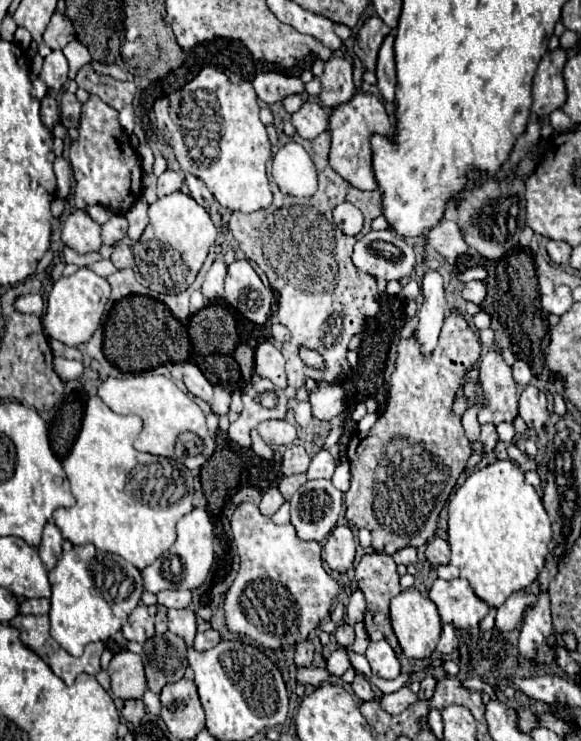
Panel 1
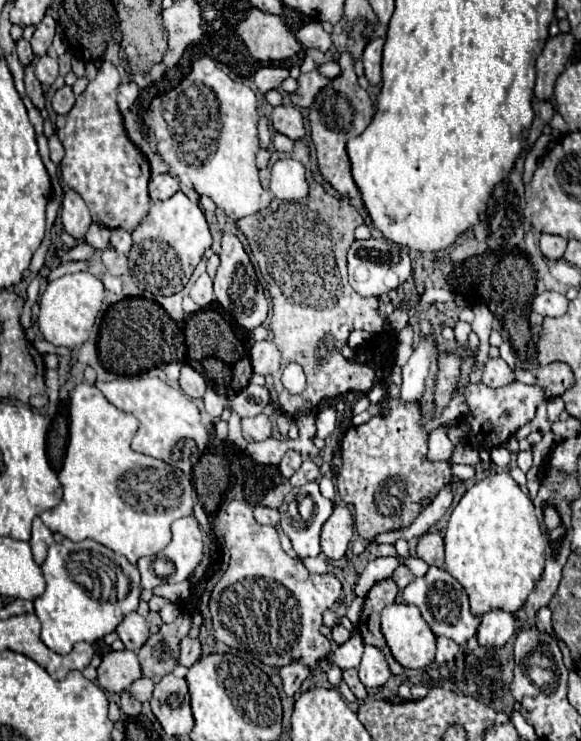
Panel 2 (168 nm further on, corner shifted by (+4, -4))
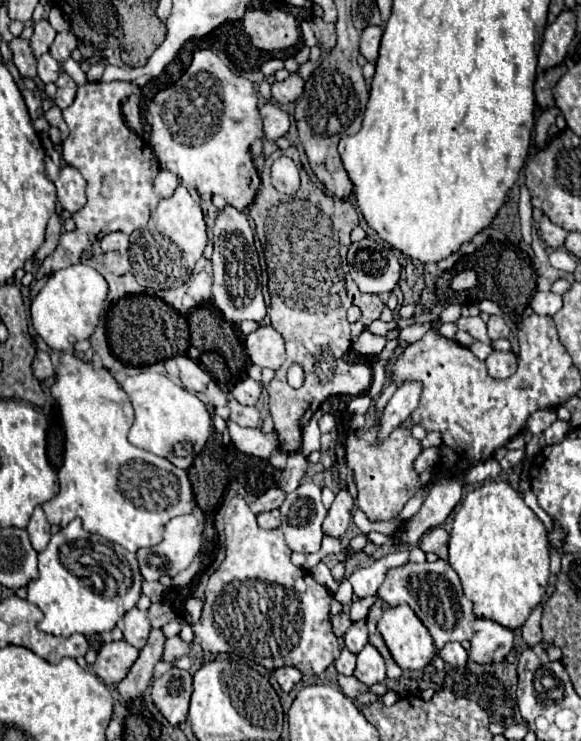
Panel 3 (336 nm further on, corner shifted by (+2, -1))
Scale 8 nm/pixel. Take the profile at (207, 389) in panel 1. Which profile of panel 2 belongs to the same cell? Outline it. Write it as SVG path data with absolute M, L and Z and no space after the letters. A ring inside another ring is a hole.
M183 365L181 367L181 377L179 377L179 385L181 389L189 395L189 397L203 397L207 385L205 379L191 367L191 365Z

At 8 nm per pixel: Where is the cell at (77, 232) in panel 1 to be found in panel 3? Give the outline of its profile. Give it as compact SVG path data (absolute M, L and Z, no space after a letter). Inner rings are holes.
M69 164L61 166L59 176L55 180L55 188L57 188L57 200L69 212L77 212L87 202L85 180L79 174L79 170Z

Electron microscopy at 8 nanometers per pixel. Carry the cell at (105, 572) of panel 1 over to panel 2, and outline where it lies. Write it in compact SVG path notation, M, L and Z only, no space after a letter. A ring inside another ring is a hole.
M65 539L49 547L47 561L41 565L43 577L47 581L47 589L41 597L33 601L33 605L35 605L35 615L43 625L41 641L59 655L71 653L73 645L79 641L95 643L103 639L107 633L113 633L123 618L131 611L135 611L139 605L141 589L139 589L137 569L133 569L131 573L125 573L125 577L129 579L129 591L125 599L115 599L115 601L109 599L107 589L111 587L113 591L117 585L113 581L109 585L107 571L113 571L113 567L117 565L117 555L115 553L103 555L103 551L109 551L109 549L105 549L103 545L91 539L85 539L79 543Z

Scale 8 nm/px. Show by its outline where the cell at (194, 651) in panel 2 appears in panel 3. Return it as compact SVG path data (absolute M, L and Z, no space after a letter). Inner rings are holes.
M173 636L165 642L165 652L163 652L163 660L165 662L173 662L177 658L181 658L183 654L189 652L189 644L183 642L179 636Z

